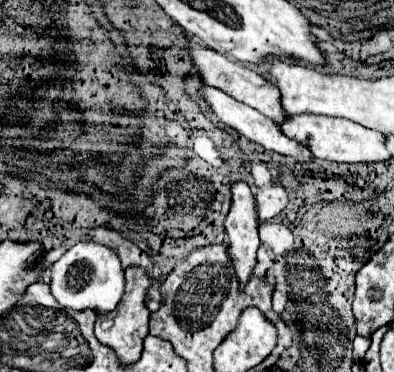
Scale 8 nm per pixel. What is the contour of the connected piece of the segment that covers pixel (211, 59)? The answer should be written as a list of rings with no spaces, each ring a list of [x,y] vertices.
[[[188,36],[188,46],[190,46],[190,56],[192,56],[192,62],[196,66],[196,70],[202,74],[204,82],[212,88],[218,88],[222,92],[226,92],[228,96],[232,96],[234,100],[242,102],[242,104],[248,104],[252,108],[256,108],[258,112],[262,112],[264,116],[268,116],[270,120],[274,120],[276,124],[282,124],[288,114],[286,110],[282,108],[282,100],[280,100],[280,90],[272,86],[272,82],[264,80],[260,74],[244,68],[242,64],[214,52],[214,50],[208,50],[208,48],[202,48],[198,44],[198,40],[194,40],[192,36]]]

